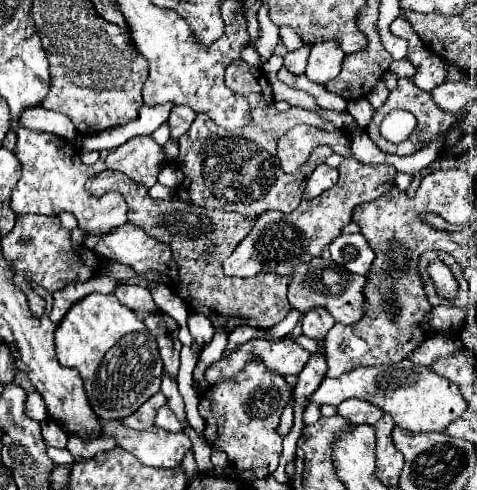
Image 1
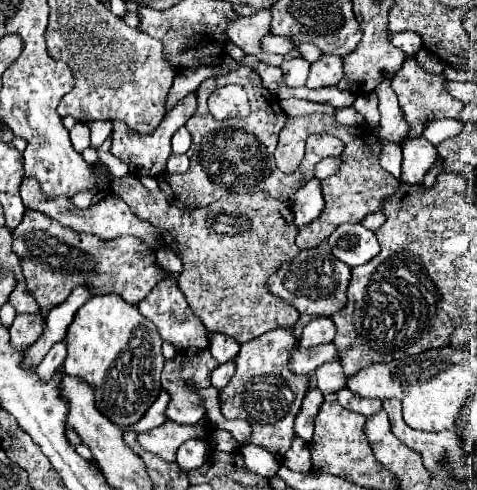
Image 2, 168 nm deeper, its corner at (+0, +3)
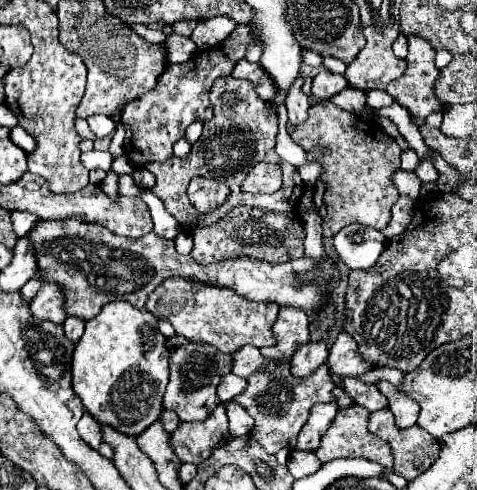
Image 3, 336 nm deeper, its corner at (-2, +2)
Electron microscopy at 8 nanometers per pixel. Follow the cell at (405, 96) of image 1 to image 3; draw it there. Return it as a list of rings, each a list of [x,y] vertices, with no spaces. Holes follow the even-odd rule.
[[[407,35],[407,39],[409,39],[407,71],[405,71],[399,79],[391,81],[385,91],[387,91],[391,97],[395,97],[395,101],[397,101],[399,105],[407,107],[413,117],[425,119],[429,113],[443,109],[443,103],[439,103],[437,97],[435,97],[435,93],[433,93],[433,83],[435,83],[435,79],[437,79],[437,75],[439,75],[439,69],[435,67],[435,49],[433,49],[433,45],[431,45],[427,39],[423,39],[423,37],[419,37],[419,35]]]

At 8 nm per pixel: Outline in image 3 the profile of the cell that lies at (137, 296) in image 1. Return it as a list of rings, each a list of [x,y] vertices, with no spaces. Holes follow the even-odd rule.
[[[183,277],[165,279],[147,299],[147,311],[157,319],[167,319],[177,335],[187,337],[195,343],[215,343],[223,353],[235,353],[243,345],[267,347],[275,343],[271,327],[277,319],[279,305],[243,299],[227,287],[215,287],[209,283],[189,281]]]

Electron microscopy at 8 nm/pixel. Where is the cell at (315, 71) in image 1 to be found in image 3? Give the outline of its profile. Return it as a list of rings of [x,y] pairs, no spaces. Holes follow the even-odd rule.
[[[321,71],[313,77],[313,87],[311,87],[311,105],[319,103],[319,101],[327,101],[333,95],[341,93],[347,87],[347,81],[343,75],[335,75],[331,71]]]

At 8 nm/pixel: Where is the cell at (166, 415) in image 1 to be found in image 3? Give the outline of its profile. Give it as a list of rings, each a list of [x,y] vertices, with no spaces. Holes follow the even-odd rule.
[[[179,335],[167,339],[167,349],[171,353],[171,377],[163,397],[163,407],[173,409],[181,421],[205,421],[211,411],[221,403],[217,397],[217,385],[225,373],[231,373],[231,355],[207,343],[191,343]]]

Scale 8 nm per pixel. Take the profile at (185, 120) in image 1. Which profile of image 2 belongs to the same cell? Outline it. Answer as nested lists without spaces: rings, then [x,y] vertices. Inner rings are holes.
[[[189,92],[165,118],[163,122],[151,132],[151,134],[139,134],[139,132],[133,132],[129,134],[131,128],[125,126],[125,122],[113,122],[113,134],[111,134],[111,154],[117,156],[119,160],[123,160],[127,166],[129,166],[129,172],[133,176],[159,176],[165,172],[165,164],[167,164],[167,158],[171,156],[171,136],[191,118],[191,114],[195,112],[195,106],[197,106],[197,96],[195,92]]]

